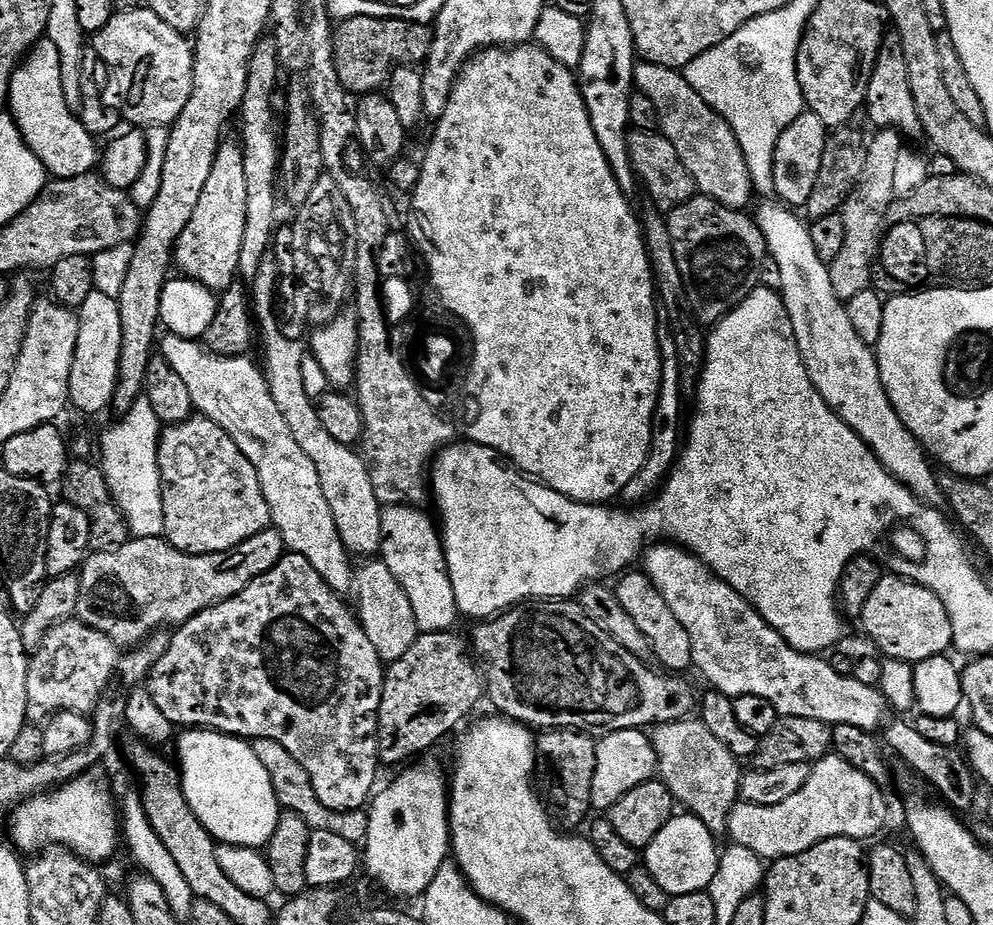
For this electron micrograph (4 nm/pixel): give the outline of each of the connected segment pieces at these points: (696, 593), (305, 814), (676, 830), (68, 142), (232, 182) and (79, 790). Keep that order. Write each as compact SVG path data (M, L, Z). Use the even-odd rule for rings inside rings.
M656 542L651 545L645 551L642 557L642 571L645 576L650 578L650 582L660 593L662 598L666 598L666 606L670 606L670 610L674 613L674 618L678 618L678 622L682 622L682 630L686 630L686 634L690 636L690 646L692 647L692 662L695 671L700 671L706 679L709 680L711 687L715 691L726 694L730 697L741 696L742 694L758 694L758 698L766 698L766 702L770 702L774 706L774 710L781 717L793 716L794 718L814 718L818 722L827 724L829 726L835 726L838 724L845 724L846 726L858 726L862 730L875 733L877 729L885 723L884 715L890 712L887 701L884 700L884 695L880 693L879 688L871 688L870 686L862 686L862 682L858 682L852 675L840 676L838 670L834 670L834 666L824 658L821 658L816 654L809 654L807 652L799 652L794 650L786 641L782 638L782 634L775 632L766 621L761 618L756 609L742 594L738 594L738 590L734 590L726 582L722 582L722 578L715 576L706 565L701 562L696 553L680 547L679 544L671 542Z
M257 740L252 744L254 754L258 754L258 762L266 766L266 774L270 774L270 782L274 786L274 794L278 798L281 809L285 812L298 814L302 822L306 822L312 831L330 830L330 834L339 834L340 837L346 838L346 842L360 846L363 845L366 834L368 833L368 814L364 808L359 808L353 812L335 812L330 810L330 806L322 806L318 802L318 794L314 794L314 786L310 774L302 770L298 758L273 740Z
M673 815L666 822L666 826L658 830L658 838L654 838L654 842L650 842L642 852L643 867L648 868L650 874L654 874L658 886L662 886L662 890L666 890L669 897L709 891L720 865L721 849L716 848L717 837L712 835L711 830L697 816L683 815Z
M47 38L38 41L20 61L8 87L8 108L26 146L34 150L49 177L69 180L87 176L101 163L101 149L96 149L97 137L90 135L79 115L66 106L62 94L62 66L54 42Z
M231 138L221 143L210 170L210 179L198 198L190 223L176 242L174 264L187 279L206 286L214 293L225 292L237 283L242 254L242 234L246 230L246 166L244 149Z
M83 774L21 801L11 813L11 843L21 853L39 853L49 846L63 846L89 862L108 860L122 844L118 808L112 805L112 792L92 774Z

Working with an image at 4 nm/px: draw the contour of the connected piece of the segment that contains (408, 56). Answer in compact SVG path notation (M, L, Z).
M351 17L335 25L334 62L338 66L338 78L349 94L372 94L387 85L392 71L401 66L420 66L428 57L432 45L432 30L427 24L406 20L386 20L382 17Z

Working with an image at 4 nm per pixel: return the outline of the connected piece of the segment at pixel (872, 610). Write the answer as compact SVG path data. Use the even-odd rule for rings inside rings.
M881 575L878 586L860 611L858 623L877 644L879 655L890 660L904 660L913 666L926 658L945 655L952 648L950 614L942 606L942 598L926 586L914 584L903 576Z

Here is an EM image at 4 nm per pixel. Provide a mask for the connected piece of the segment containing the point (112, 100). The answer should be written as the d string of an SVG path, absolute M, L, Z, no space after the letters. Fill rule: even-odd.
M139 6L132 11L117 11L102 26L100 32L95 33L95 55L99 63L108 67L106 72L106 99L108 106L118 110L125 121L132 126L170 126L186 110L186 101L190 99L190 90L194 82L194 48L189 37L183 32L174 30L158 18L146 6Z

